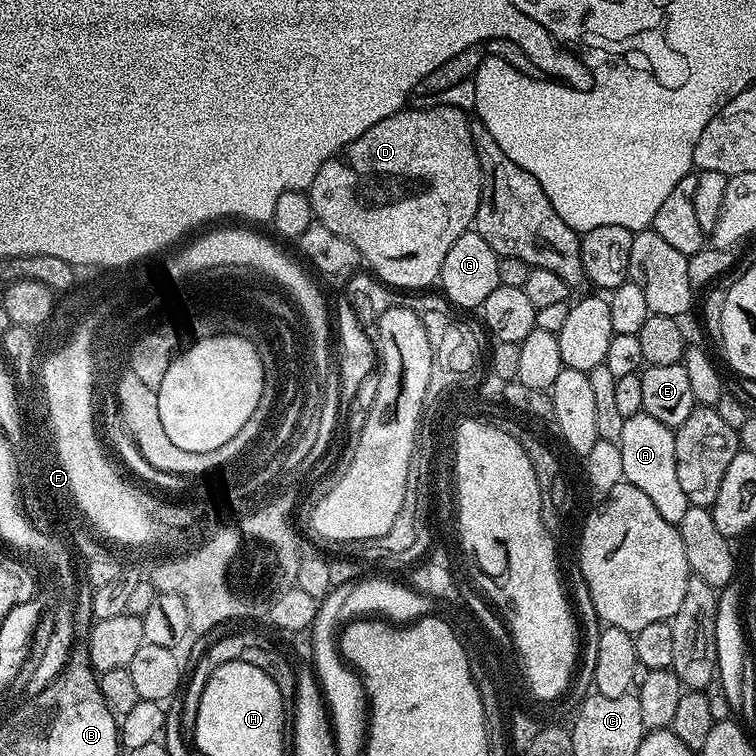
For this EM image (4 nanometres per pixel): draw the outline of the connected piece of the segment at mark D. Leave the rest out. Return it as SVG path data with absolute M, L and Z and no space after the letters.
M436 104L433 108L412 108L405 107L403 110L394 113L390 118L382 118L366 134L362 134L354 142L350 142L341 152L329 158L318 170L311 188L307 189L306 195L312 204L312 215L326 230L334 230L346 242L350 242L360 251L361 261L374 273L377 280L388 285L389 288L397 290L428 290L439 281L442 262L446 262L446 253L450 246L462 238L462 234L469 231L476 223L476 211L479 208L480 195L483 194L483 170L479 164L478 154L475 153L475 143L471 141L469 113L462 109L455 108L452 104Z

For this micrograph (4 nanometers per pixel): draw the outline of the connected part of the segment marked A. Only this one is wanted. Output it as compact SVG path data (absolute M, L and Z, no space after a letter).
M642 411L624 417L622 438L618 443L622 454L622 474L625 481L638 486L638 490L642 490L642 494L646 494L650 502L654 502L658 514L662 514L666 522L678 526L690 505L678 482L678 466L674 454L675 437L673 429L667 428L662 422L658 422L658 418L650 418L650 414Z

